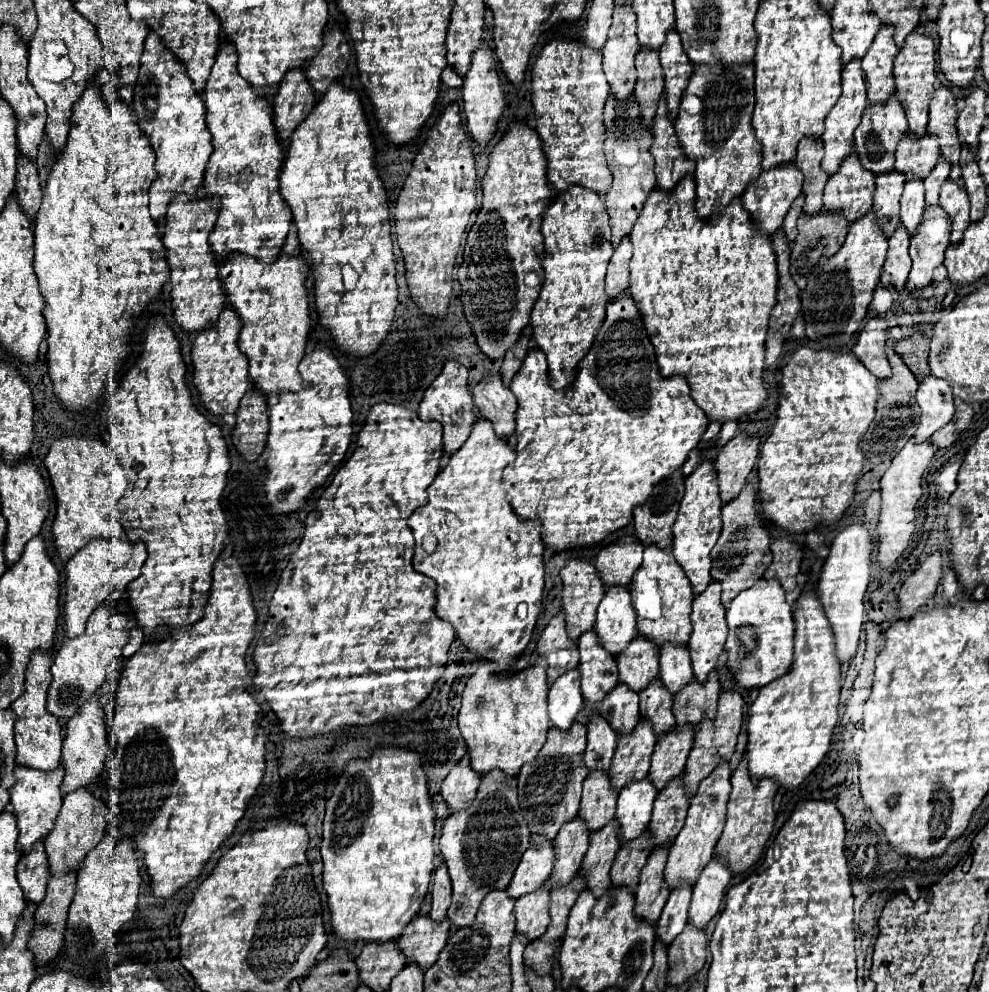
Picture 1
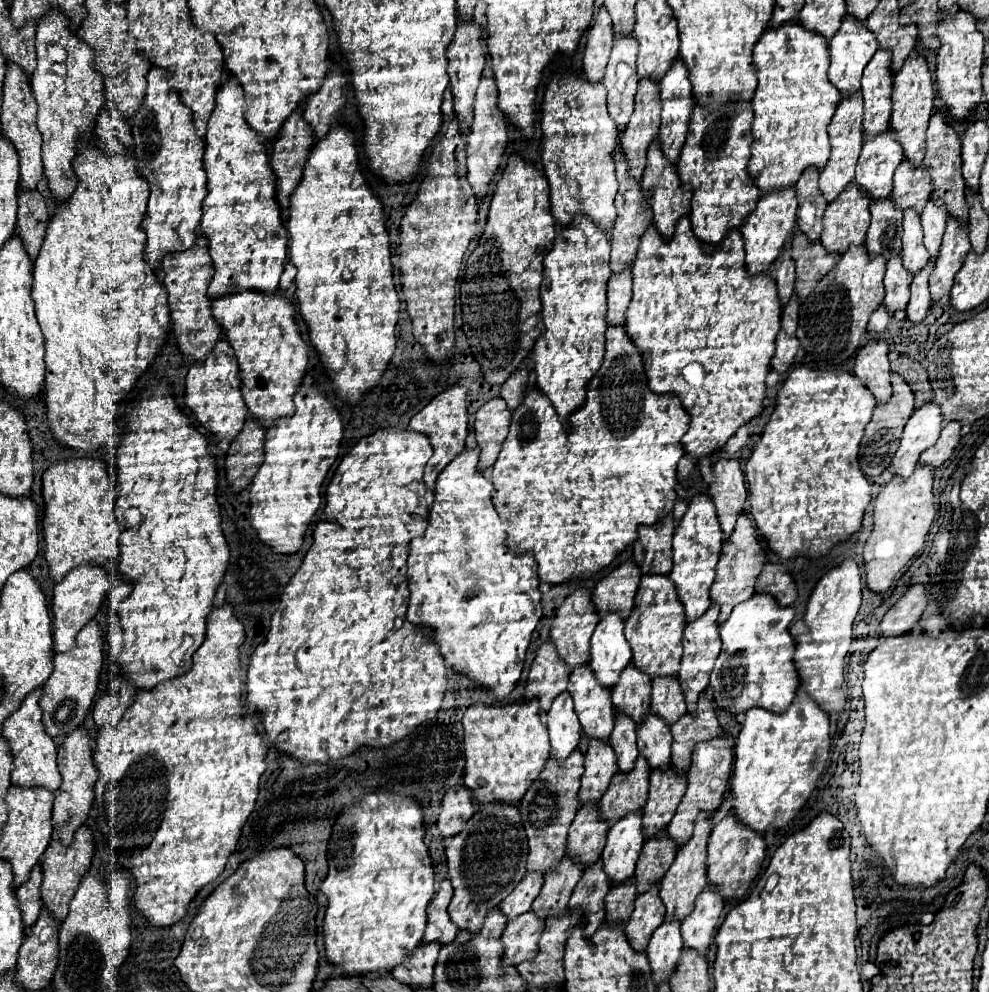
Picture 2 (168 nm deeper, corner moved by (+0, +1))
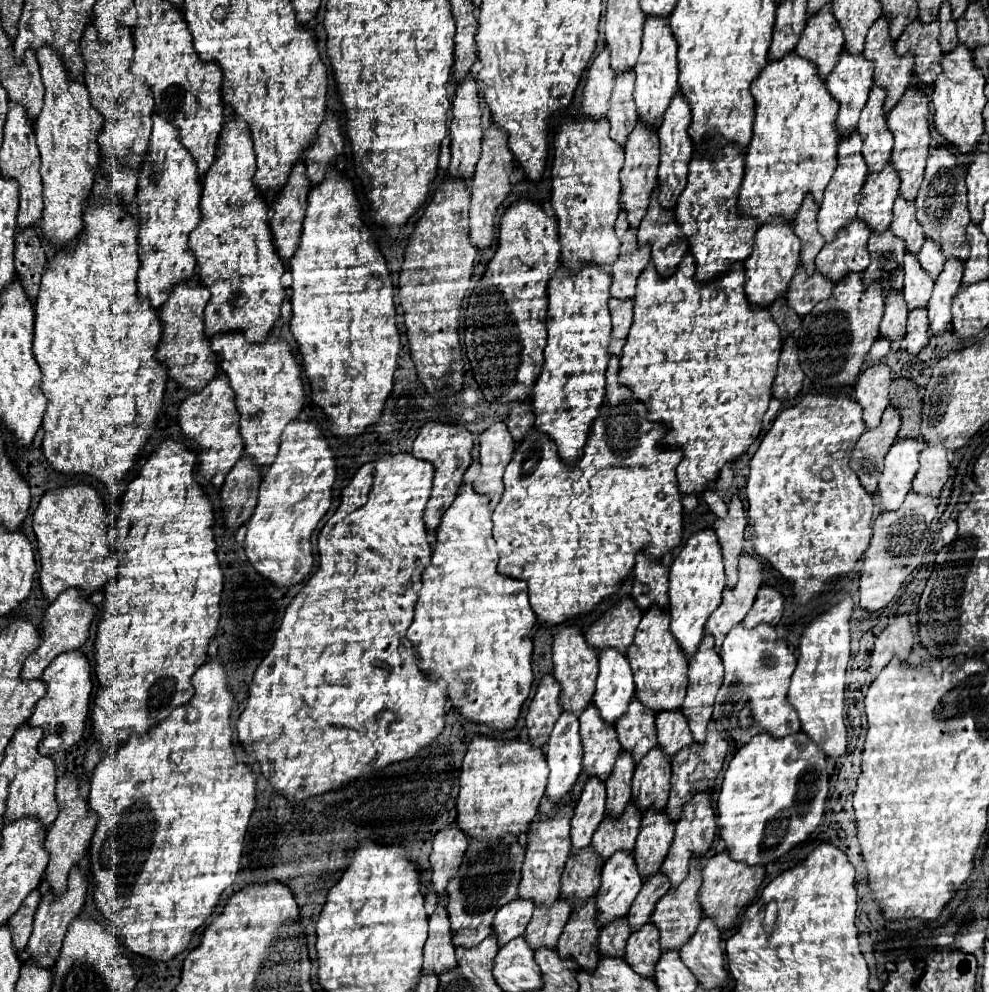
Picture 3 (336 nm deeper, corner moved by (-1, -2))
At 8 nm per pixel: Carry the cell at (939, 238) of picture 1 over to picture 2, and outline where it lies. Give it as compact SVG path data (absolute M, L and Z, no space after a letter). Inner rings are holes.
M936 258L928 260L928 266L924 266L924 270L920 270L920 274L914 274L914 280L910 284L912 290L912 298L908 302L906 308L906 316L912 322L922 322L928 308L932 306L932 298L930 298L930 288L928 288L928 280L932 274L932 266L934 266Z

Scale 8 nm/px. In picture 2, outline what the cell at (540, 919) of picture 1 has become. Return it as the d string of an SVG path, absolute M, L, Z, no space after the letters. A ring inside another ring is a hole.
M532 910L520 914L520 918L512 918L506 924L506 930L502 934L504 942L504 964L520 964L524 960L530 960L536 956L540 934L544 932L544 920L536 918Z

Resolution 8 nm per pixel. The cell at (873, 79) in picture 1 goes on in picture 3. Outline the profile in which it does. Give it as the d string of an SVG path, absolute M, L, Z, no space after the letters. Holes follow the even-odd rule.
M873 85L869 101L859 117L859 135L863 139L863 159L871 173L879 173L891 161L893 151L893 135L889 133L885 111L883 111L885 93L877 85Z

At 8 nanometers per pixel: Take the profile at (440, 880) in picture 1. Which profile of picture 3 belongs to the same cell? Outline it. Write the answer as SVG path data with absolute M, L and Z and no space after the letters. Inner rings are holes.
M437 907L435 915L429 917L429 939L425 943L423 973L441 975L453 967L457 967L457 961L455 961L455 947L451 943L447 909Z

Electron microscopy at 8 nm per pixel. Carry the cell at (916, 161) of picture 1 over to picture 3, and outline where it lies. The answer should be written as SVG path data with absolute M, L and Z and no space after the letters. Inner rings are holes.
M897 197L893 207L893 219L891 219L891 233L905 241L905 249L909 253L919 253L921 245L925 241L923 229L915 219L915 205L905 201L903 197Z

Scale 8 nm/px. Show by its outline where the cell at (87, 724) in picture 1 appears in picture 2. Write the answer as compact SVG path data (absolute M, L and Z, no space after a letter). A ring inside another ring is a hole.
M78 726L64 744L58 748L58 770L62 774L62 784L58 788L56 800L54 800L54 830L58 832L60 840L70 844L74 830L88 818L92 800L94 800L94 782L98 778L96 762L92 758L92 748L90 748L90 734L84 726Z

